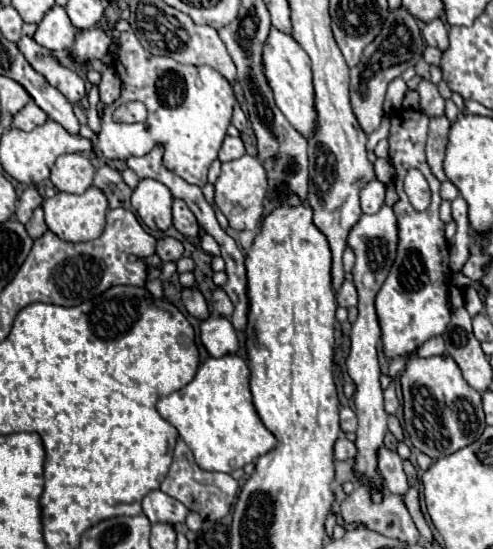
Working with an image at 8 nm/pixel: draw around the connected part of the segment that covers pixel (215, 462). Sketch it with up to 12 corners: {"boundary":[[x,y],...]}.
{"boundary":[[205,359],[159,399],[205,471],[231,473],[277,445],[249,367]]}

